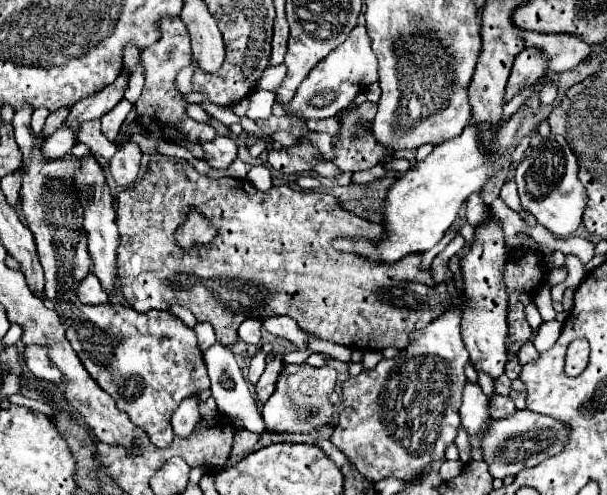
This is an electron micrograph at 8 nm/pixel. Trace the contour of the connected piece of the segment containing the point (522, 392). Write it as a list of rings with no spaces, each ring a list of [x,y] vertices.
[[[520,379],[512,381],[512,385],[510,385],[510,399],[514,401],[516,409],[524,409],[526,407],[526,389],[524,389],[524,383]]]

